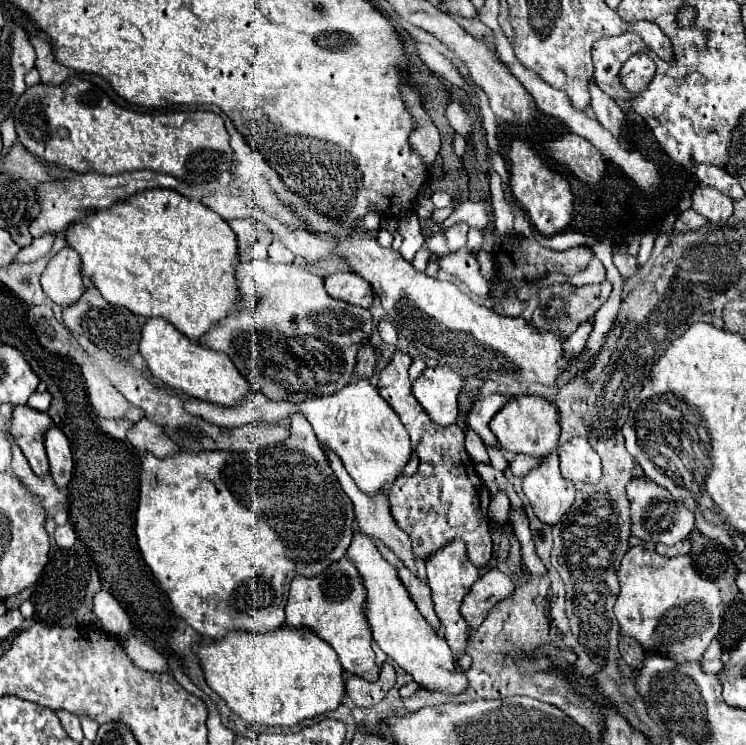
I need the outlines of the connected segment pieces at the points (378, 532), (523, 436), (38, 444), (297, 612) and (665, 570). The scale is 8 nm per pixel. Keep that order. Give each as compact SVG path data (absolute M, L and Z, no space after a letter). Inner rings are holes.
M322 446L322 450L324 450L324 454L326 454L328 462L330 462L330 468L334 470L334 474L336 474L336 478L338 478L342 490L346 492L346 496L348 496L348 498L352 500L352 504L354 504L354 514L356 514L356 518L358 518L360 532L364 532L364 534L368 534L368 536L372 536L372 538L380 538L410 570L416 570L416 560L414 560L412 550L410 550L410 538L408 538L408 534L406 534L404 530L400 530L400 528L396 526L396 522L394 522L394 518L392 518L392 514L390 514L390 506L388 506L386 494L384 494L382 490L376 492L376 494L362 494L362 490L352 482L352 478L350 478L348 472L344 470L344 464L340 462L340 458L336 458L336 454L334 454L328 446Z
M516 396L510 402L506 402L504 408L490 420L490 430L494 432L502 448L516 454L530 454L534 458L542 458L558 448L560 410L554 402L546 400L544 396Z
M16 406L10 422L10 434L24 452L30 468L36 476L48 476L48 458L44 452L44 436L52 426L48 412L34 410L30 406Z
M344 556L338 562L332 562L316 578L298 576L292 580L290 596L286 604L286 626L292 626L292 622L304 622L304 626L310 626L324 642L328 642L336 650L338 660L346 672L374 682L378 678L378 668L372 652L372 634L368 630L368 622L364 618L362 606L364 606L364 586L360 582L356 568ZM306 598L322 598L320 606L314 608L314 614L312 614L312 600L308 614Z
M636 546L624 554L618 570L618 580L620 580L620 596L616 600L614 614L620 624L620 634L632 636L642 644L644 650L658 650L662 654L668 654L676 662L692 662L702 658L702 652L708 648L712 638L720 632L722 600L716 584L710 580L704 580L696 572L692 564L692 556L664 558L664 556L658 556L654 550Z

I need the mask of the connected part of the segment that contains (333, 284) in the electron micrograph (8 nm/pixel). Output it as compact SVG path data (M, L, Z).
M344 272L344 274L332 274L326 278L326 292L332 298L370 308L374 302L374 290L364 278L360 278L354 272Z

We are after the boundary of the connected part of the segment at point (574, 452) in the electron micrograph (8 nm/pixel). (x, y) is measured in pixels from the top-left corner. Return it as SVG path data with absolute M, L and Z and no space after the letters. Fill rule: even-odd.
M576 436L558 448L560 470L566 480L596 484L602 476L602 462L584 436Z

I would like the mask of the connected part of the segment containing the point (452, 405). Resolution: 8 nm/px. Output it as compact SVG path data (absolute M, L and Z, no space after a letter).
M448 366L426 368L412 384L414 398L438 426L450 426L458 416L458 394L464 378Z

